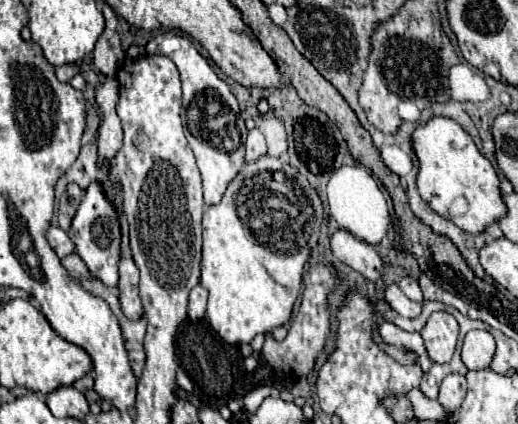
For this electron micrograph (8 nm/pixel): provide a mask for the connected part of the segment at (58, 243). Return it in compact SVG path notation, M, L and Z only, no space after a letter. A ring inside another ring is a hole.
M50 226L46 238L48 238L50 246L54 248L54 252L56 252L60 258L62 258L62 256L68 256L68 254L74 252L74 242L70 240L70 236L68 236L62 228L58 228L58 226Z

